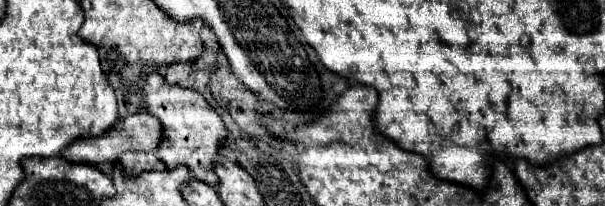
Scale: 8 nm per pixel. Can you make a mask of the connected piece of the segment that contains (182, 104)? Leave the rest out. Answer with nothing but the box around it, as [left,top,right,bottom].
[145,73,227,187]

